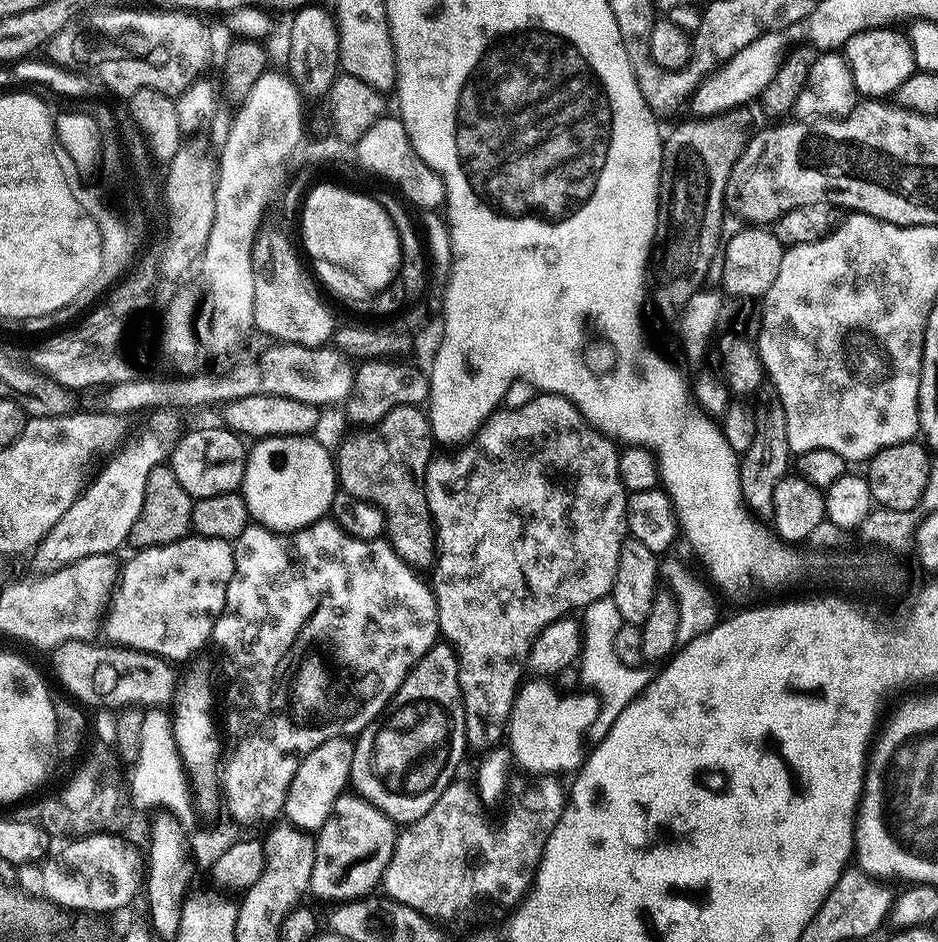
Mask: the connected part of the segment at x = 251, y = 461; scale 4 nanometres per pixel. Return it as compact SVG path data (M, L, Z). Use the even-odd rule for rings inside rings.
M315 435L307 436L268 436L255 441L256 445L251 445L248 448L248 461L246 462L246 474L242 485L242 495L246 506L248 507L249 517L257 524L263 524L271 532L296 532L299 528L310 526L316 520L325 519L332 511L332 503L338 491L338 481L336 478L336 462L331 451L327 452L318 441L315 440Z

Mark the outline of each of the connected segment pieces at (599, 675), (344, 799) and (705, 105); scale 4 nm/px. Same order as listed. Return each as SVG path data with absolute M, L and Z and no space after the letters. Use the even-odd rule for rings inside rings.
M611 595L598 598L598 602L590 602L582 610L582 626L585 636L582 640L582 653L578 661L580 676L585 680L597 696L600 698L600 713L592 723L590 736L593 741L599 742L610 730L612 723L630 706L630 702L636 699L648 686L650 672L644 668L631 668L620 657L616 649L616 635L620 628L625 627L624 619L618 614L618 606L614 606Z
M357 794L339 796L330 818L315 837L316 857L309 889L312 894L331 902L358 900L369 895L372 887L383 879L386 866L394 854L397 825L386 813Z
M787 31L762 32L756 41L750 42L744 49L738 49L728 61L716 68L701 80L690 98L691 112L695 117L719 116L729 111L740 110L743 104L755 101L772 81L780 69L780 61L789 49Z

